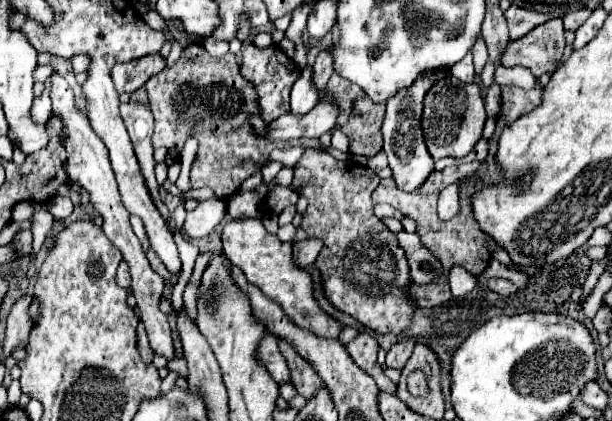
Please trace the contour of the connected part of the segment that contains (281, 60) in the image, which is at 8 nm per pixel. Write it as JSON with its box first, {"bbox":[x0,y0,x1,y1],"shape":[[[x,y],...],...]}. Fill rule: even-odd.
{"bbox":[240,43,300,121],"shape":[[[246,43],[242,49],[240,73],[244,75],[244,79],[256,85],[256,91],[260,93],[260,107],[262,107],[264,121],[274,121],[276,117],[290,111],[290,89],[296,77],[300,77],[300,67],[292,59],[288,59],[280,47],[270,45],[262,49],[262,47],[256,47],[254,43]]]}

